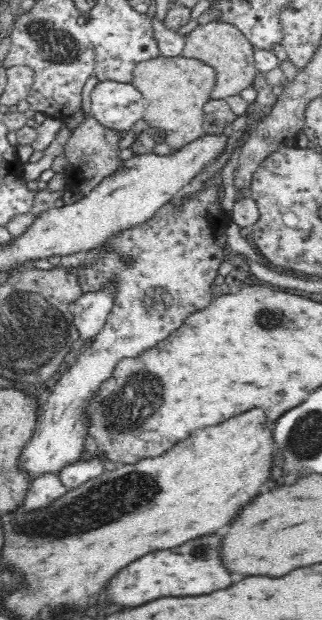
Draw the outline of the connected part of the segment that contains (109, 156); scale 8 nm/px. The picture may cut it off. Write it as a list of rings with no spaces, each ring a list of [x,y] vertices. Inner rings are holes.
[[[92,116],[86,117],[79,126],[73,129],[73,134],[66,144],[63,153],[68,158],[68,165],[62,172],[65,181],[65,191],[70,195],[86,197],[90,191],[100,185],[106,177],[113,175],[122,167],[122,147],[120,147],[120,133],[106,129]]]

